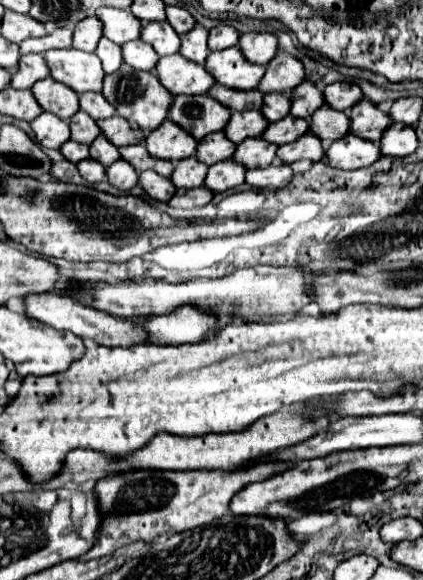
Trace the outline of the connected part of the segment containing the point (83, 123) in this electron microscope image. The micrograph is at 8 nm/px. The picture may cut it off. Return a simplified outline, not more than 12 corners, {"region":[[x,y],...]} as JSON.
{"region":[[79,111],[69,119],[71,139],[91,145],[99,131],[93,117]]}

